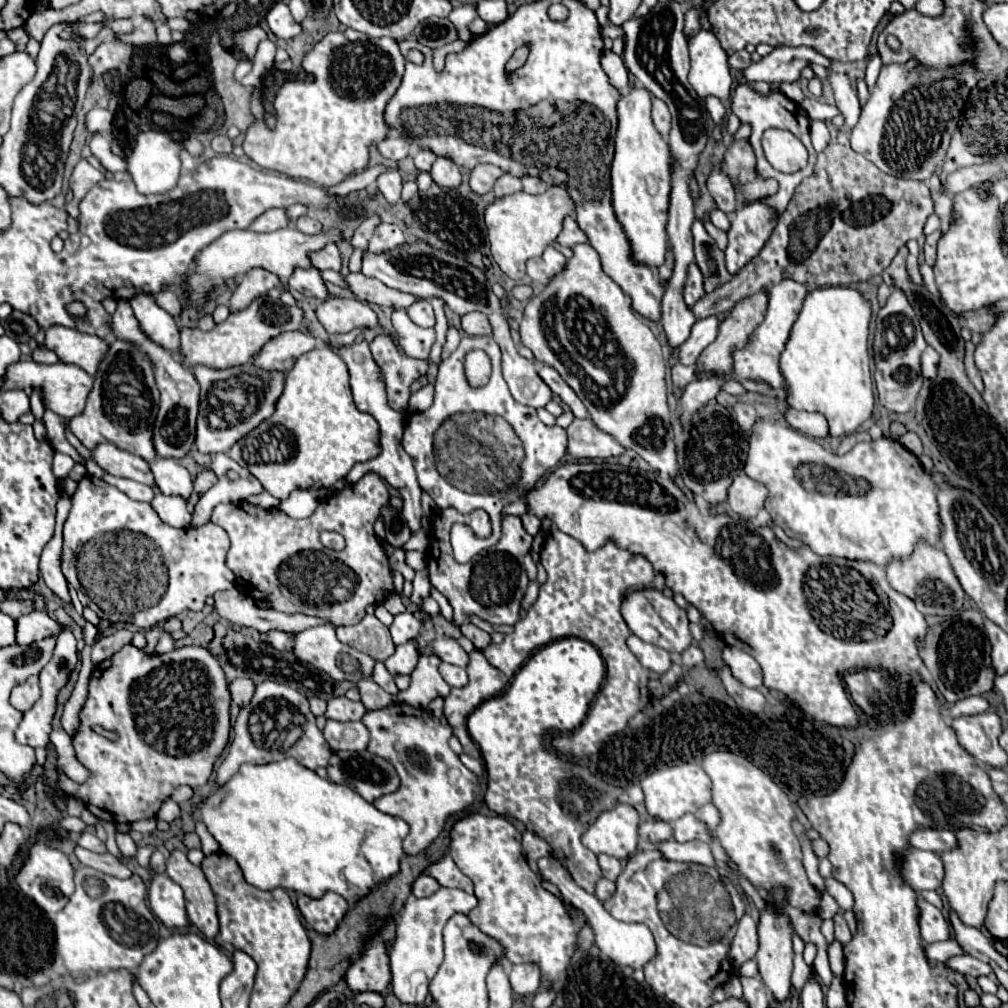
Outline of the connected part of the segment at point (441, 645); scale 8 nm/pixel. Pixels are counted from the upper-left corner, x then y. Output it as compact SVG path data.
M437 638L437 642L433 642L429 652L437 654L443 662L449 662L461 668L469 664L469 654L453 638Z

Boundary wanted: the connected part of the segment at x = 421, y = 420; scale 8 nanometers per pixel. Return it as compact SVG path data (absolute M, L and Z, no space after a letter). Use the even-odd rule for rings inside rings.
M463 336L459 348L447 358L441 360L439 366L439 376L435 382L435 398L433 404L423 410L423 412L409 412L405 416L405 434L403 434L403 448L405 452L413 458L415 470L417 470L417 480L423 492L427 492L435 504L439 508L455 508L463 514L469 514L473 510L485 510L491 518L491 526L493 532L489 538L479 538L469 526L453 526L453 534L451 534L451 546L453 546L453 556L457 562L469 562L473 560L479 553L489 549L493 544L499 542L501 538L501 508L517 498L521 498L523 492L497 492L497 494L467 494L455 486L451 486L435 468L435 454L433 454L433 436L439 430L439 426L453 414L467 414L467 412L483 412L483 414L497 414L503 416L509 426L515 430L515 434L521 438L523 442L523 450L525 450L525 458L521 460L519 468L521 468L521 486L517 490L531 490L535 486L535 482L551 468L557 466L557 462L565 456L567 450L567 432L561 426L547 426L537 418L537 410L525 404L519 404L511 392L507 382L501 376L501 352L499 346L493 342L491 336ZM473 348L481 348L491 356L491 364L493 364L493 374L491 380L487 382L487 386L473 390L463 374L463 356L473 350Z

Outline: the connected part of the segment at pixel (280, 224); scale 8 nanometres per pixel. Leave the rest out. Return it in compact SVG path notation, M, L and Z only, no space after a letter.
M273 208L267 210L265 214L261 214L261 218L257 218L257 222L253 222L251 230L257 232L275 232L279 228L287 228L289 226L289 218L285 208Z

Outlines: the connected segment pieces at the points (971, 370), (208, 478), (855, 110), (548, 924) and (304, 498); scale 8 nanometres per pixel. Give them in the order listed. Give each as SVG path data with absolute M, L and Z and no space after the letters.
M965 342L965 368L967 368L969 380L973 382L973 386L975 386L979 392L983 392L983 380L981 380L979 368L977 368L975 362L973 362L973 350L975 350L975 344L973 344L973 342Z
M203 469L194 480L193 492L188 499L188 503L194 506L200 499L201 494L206 493L217 481L217 476L213 471Z
M809 64L811 70L819 76L819 78L829 78L833 90L835 90L835 102L837 102L837 108L843 116L843 126L839 128L841 132L851 132L853 126L857 124L859 120L859 112L861 112L861 106L859 106L859 98L857 98L857 90L849 84L849 78L845 74L829 74L823 66L819 64Z
M467 814L463 818L457 818L451 834L449 834L449 856L457 864L457 868L469 876L475 884L475 896L479 900L477 908L469 912L469 920L489 938L497 940L503 948L503 958L511 964L531 962L537 964L541 970L541 978L547 982L557 982L559 976L565 972L565 968L571 962L571 956L577 950L577 938L581 928L585 926L587 918L579 908L565 908L563 900L545 890L539 884L539 876L531 872L523 846L521 846L521 834L515 830L513 824L509 824L503 816L483 816L483 814Z
M325 488L295 490L287 500L281 502L281 510L285 514L289 514L291 518L307 518L309 514L313 514L313 510L317 508L317 502L321 502L325 498L325 494L327 494Z

